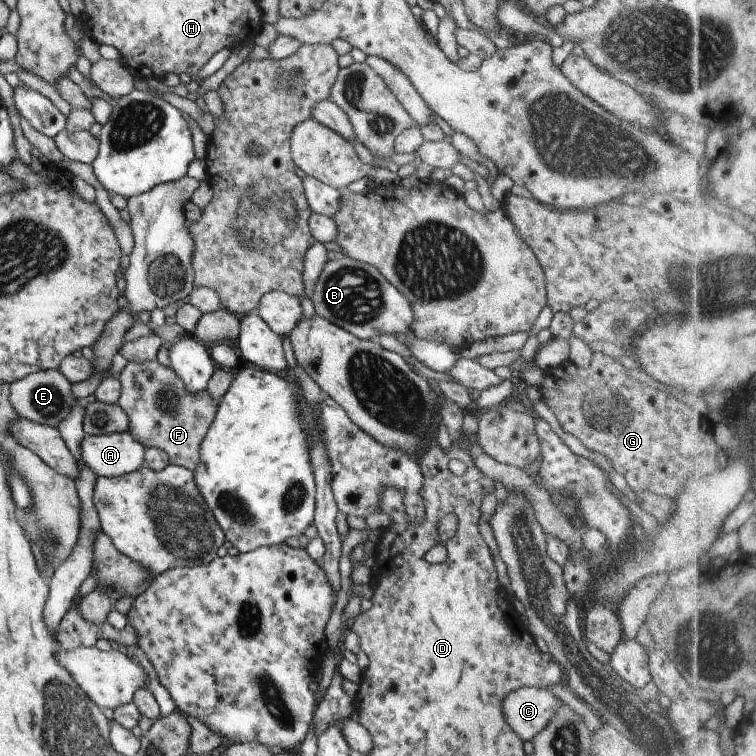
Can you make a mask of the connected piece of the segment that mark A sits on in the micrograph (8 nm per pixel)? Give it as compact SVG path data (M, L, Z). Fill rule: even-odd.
M128 432L86 434L79 443L79 458L97 477L118 477L139 468L146 448Z

